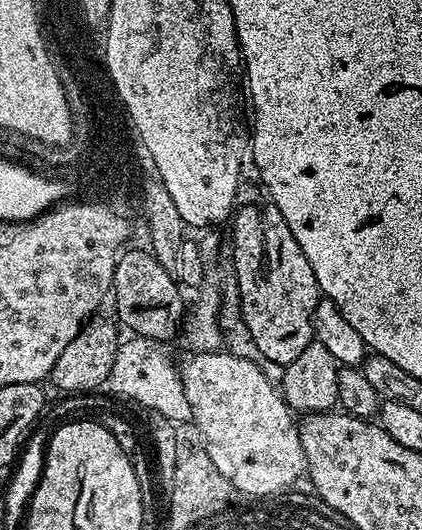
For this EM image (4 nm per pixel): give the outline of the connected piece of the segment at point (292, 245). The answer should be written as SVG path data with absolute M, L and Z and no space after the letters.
M273 203L265 204L241 206L233 214L234 277L242 300L242 321L258 348L257 356L279 361L279 366L285 367L314 340L312 315L320 290L316 275L312 275L312 263L304 259L304 251L284 223L284 215Z

